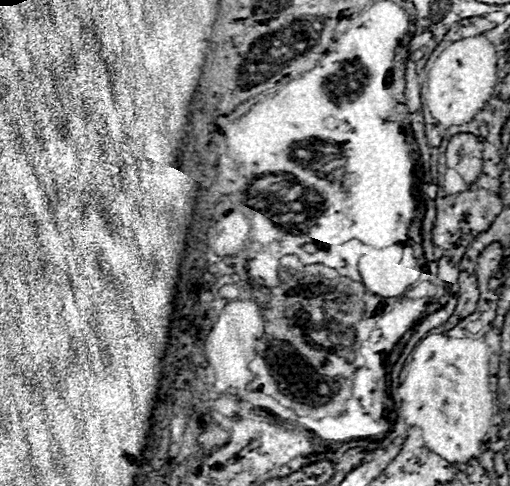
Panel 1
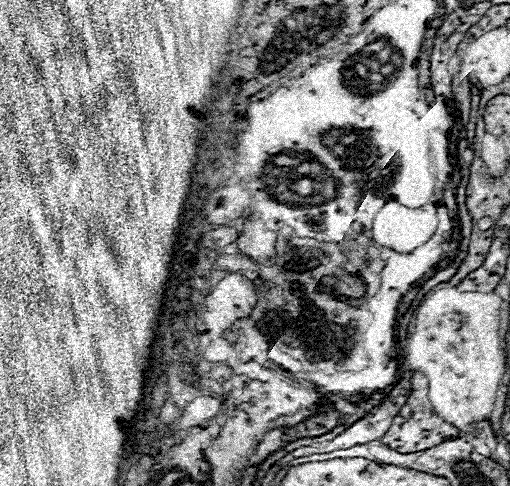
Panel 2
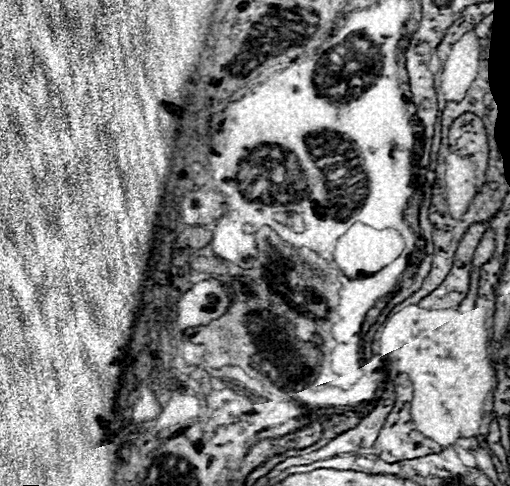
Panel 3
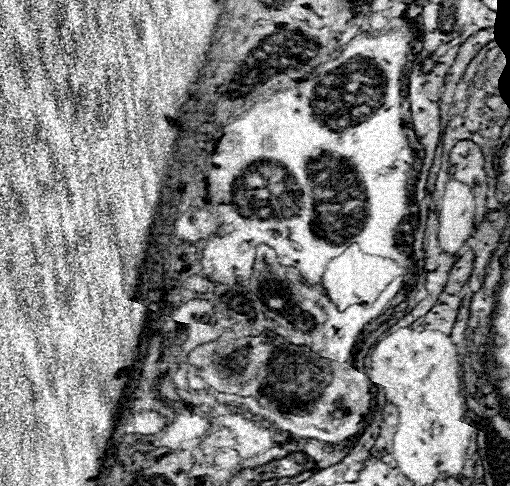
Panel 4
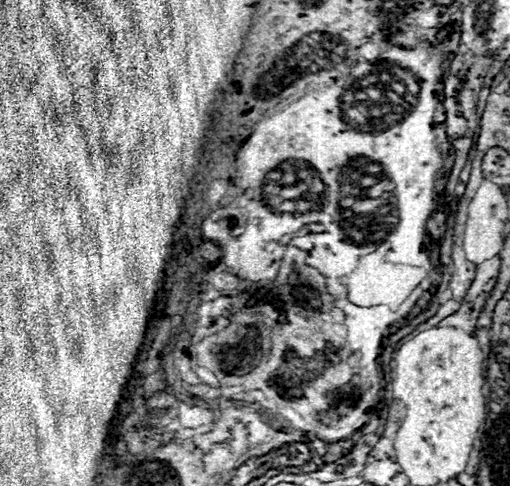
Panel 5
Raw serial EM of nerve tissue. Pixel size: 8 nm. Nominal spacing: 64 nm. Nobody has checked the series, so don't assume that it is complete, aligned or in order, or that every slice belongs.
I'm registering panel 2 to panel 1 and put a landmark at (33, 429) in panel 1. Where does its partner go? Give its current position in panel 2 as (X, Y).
(28, 392)

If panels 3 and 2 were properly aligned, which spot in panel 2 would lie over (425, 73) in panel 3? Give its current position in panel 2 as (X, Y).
(448, 76)

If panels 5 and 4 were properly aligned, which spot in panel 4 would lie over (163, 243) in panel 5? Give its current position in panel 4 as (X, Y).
(135, 251)

